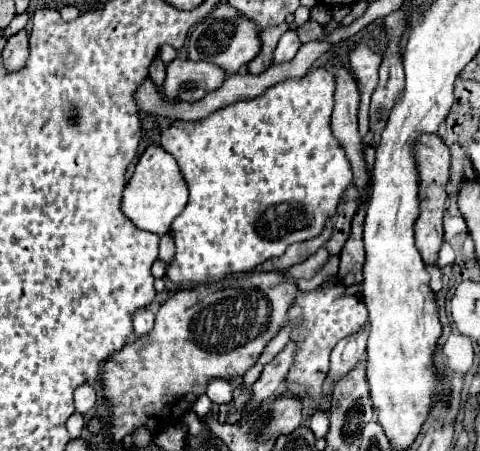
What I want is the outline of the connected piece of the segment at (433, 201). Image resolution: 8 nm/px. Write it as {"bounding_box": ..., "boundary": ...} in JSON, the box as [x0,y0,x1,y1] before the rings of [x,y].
{"bounding_box":[414,133,450,265],"boundary":[[[436,133],[426,135],[426,137],[430,137],[428,145],[422,139],[418,139],[414,143],[414,159],[416,159],[418,175],[420,175],[420,217],[414,223],[414,237],[416,237],[416,247],[422,253],[424,263],[434,265],[438,259],[438,251],[440,251],[440,243],[442,243],[442,235],[444,235],[442,217],[444,217],[444,209],[446,209],[446,183],[448,183],[448,175],[450,175],[450,151]]]}

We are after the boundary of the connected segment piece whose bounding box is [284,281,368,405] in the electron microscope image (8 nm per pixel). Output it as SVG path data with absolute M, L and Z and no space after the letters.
M330 283L320 291L310 291L310 293L299 293L296 303L302 309L302 323L292 331L292 341L298 343L296 359L290 367L288 373L288 383L298 389L286 389L284 395L300 395L300 397L314 397L318 405L322 405L322 381L328 373L328 361L330 361L330 351L334 345L344 339L346 335L358 331L358 327L368 319L368 311L362 303L360 297L346 297L344 295L344 285L342 283Z

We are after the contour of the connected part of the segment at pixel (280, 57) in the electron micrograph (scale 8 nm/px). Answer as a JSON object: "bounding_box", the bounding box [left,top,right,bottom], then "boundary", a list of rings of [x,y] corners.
{"bounding_box":[272,31,300,65],"boundary":[[[286,31],[286,33],[280,37],[280,41],[278,41],[276,49],[274,49],[272,63],[276,65],[276,63],[292,61],[298,49],[300,49],[300,41],[298,41],[298,37],[296,37],[296,31]]]}

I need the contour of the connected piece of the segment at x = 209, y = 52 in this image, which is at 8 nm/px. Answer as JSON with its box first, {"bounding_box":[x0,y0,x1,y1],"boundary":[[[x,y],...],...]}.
{"bounding_box":[188,5,260,75],"boundary":[[[218,5],[202,23],[198,23],[188,39],[188,57],[192,61],[208,61],[226,71],[226,75],[236,73],[242,65],[254,59],[260,51],[260,39],[256,27],[244,19],[236,9],[228,5]]]}

